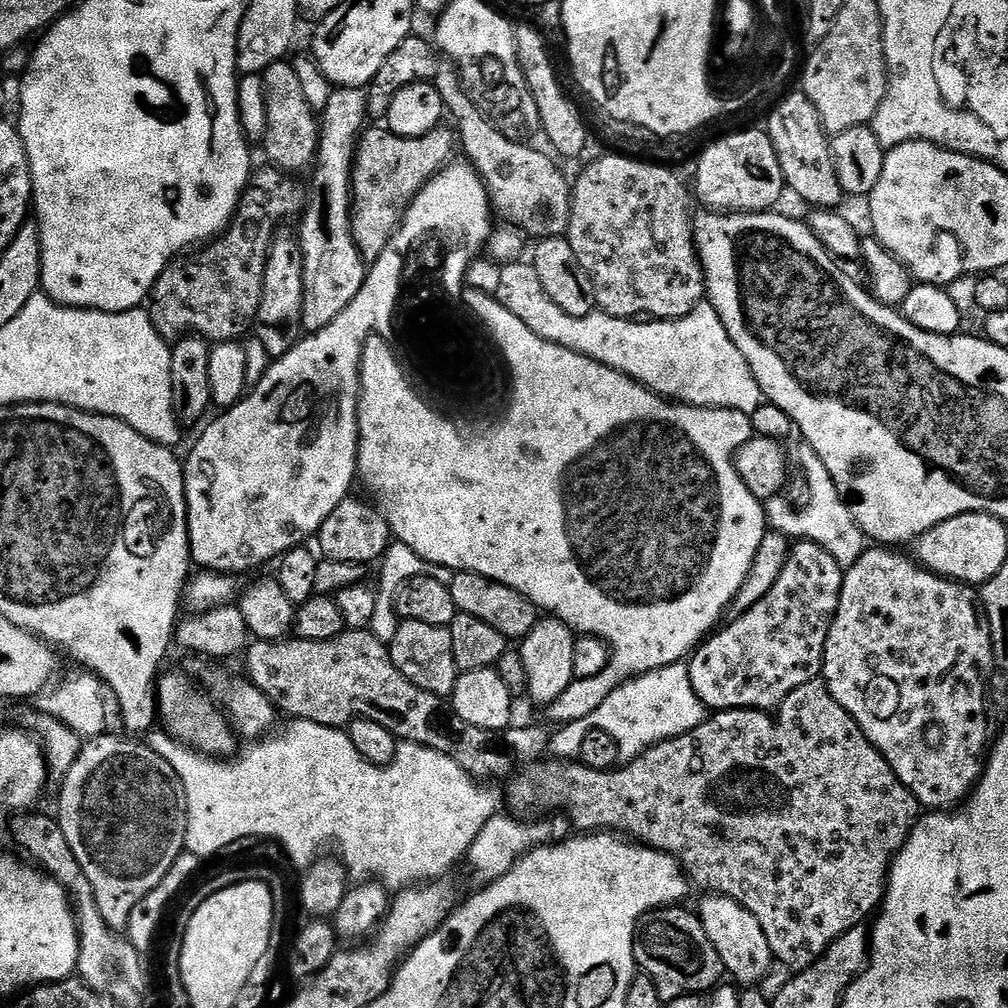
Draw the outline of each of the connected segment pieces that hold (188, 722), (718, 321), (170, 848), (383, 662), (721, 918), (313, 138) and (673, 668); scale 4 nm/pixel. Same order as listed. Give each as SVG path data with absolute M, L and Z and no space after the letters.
M166 672L158 680L158 716L168 735L205 756L231 757L237 751L238 736L227 715L199 687L192 688L186 677Z
M513 262L503 265L499 269L500 277L496 280L494 295L496 301L510 314L515 314L534 330L542 338L554 342L563 348L574 350L578 354L588 356L594 362L604 364L631 380L636 380L643 388L655 392L664 399L678 404L692 404L703 410L727 410L729 412L741 412L751 417L754 410L758 410L762 403L762 393L746 358L742 358L742 350L734 346L730 334L726 334L726 326L722 326L722 318L718 318L718 310L707 302L701 302L677 320L654 320L641 322L639 319L619 320L617 316L611 316L599 310L589 316L574 318L566 314L542 290L542 282L538 282L538 274L531 262Z
M103 734L89 739L83 745L60 788L60 813L58 819L78 866L86 870L90 886L94 886L94 898L106 926L115 932L123 933L130 922L130 910L170 874L170 866L186 851L186 834L188 833L188 803L182 778L174 774L174 766L166 758L158 758L147 743L135 744L132 740L123 740L120 736Z
M345 630L338 638L330 638L326 642L306 642L305 640L297 640L295 638L285 639L283 642L278 640L258 640L253 639L246 649L246 657L248 656L248 672L246 671L247 679L251 680L252 684L262 694L266 694L266 698L270 698L270 702L275 704L281 713L284 712L288 718L295 718L297 720L309 720L315 724L321 724L327 728L343 729L345 726L352 723L354 718L362 720L372 720L378 726L382 726L388 732L391 732L396 737L397 741L407 742L409 744L421 744L427 748L433 748L439 752L447 752L454 762L458 762L458 766L462 766L462 770L466 770L470 775L477 778L484 778L483 776L500 776L504 772L504 756L498 749L492 745L493 737L487 732L483 732L480 728L475 728L469 724L457 723L456 733L452 736L451 719L443 720L440 717L440 704L442 704L441 697L430 694L426 690L418 690L418 686L414 686L414 682L410 682L410 678L402 678L402 674L394 666L392 661L392 653L389 645L378 642L378 638L374 638L371 630L362 632L353 632Z
M719 894L705 895L705 900L698 907L698 915L714 950L720 955L720 967L728 972L733 981L740 986L756 986L760 979L768 972L768 967L774 964L774 957L770 950L770 942L766 934L762 934L762 926L758 926L758 918L750 914L738 902L729 896Z
M291 63L272 64L262 73L266 90L266 138L262 151L268 155L267 163L281 172L297 174L303 168L313 167L316 150L320 147L320 125L317 113L302 94L302 82L294 74Z
M687 663L671 664L641 676L633 676L618 685L608 695L606 702L594 710L594 714L586 714L586 718L578 718L578 722L559 725L556 732L551 733L550 752L557 760L575 761L586 734L590 734L590 730L606 730L606 734L618 742L621 761L627 762L638 758L647 748L694 730L705 718L706 709L702 698L694 694Z

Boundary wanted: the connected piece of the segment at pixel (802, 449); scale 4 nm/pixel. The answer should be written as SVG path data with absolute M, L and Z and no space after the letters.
M805 443L798 444L798 460L804 474L804 484L808 487L808 501L795 512L792 508L784 508L783 499L769 500L766 504L766 516L773 529L779 530L789 538L799 538L801 541L817 544L838 566L847 569L862 558L866 550L864 531L854 522L854 514L850 514L848 503L838 494L838 486L834 486L834 478L830 470L818 458L813 447Z

